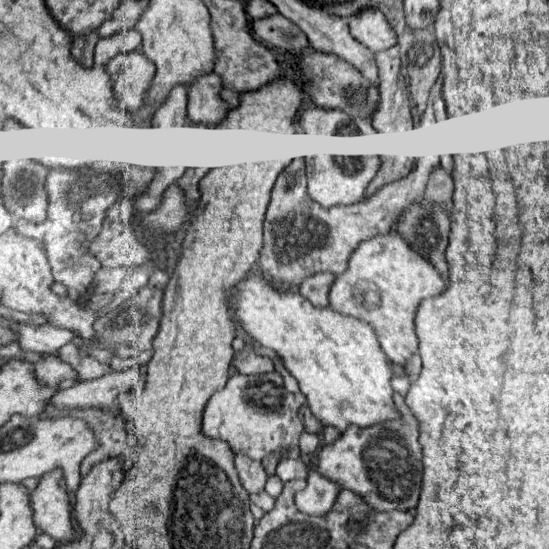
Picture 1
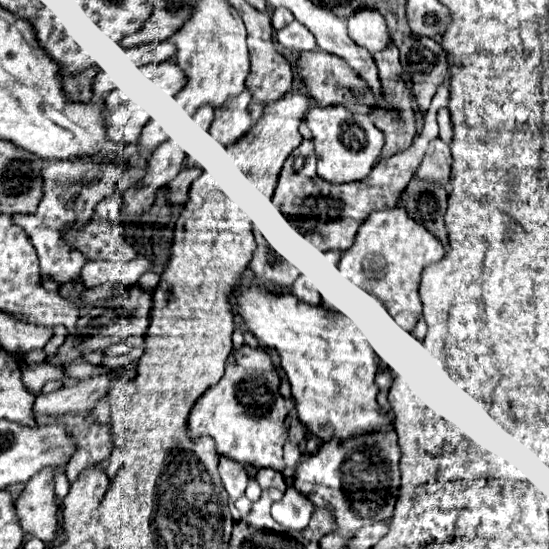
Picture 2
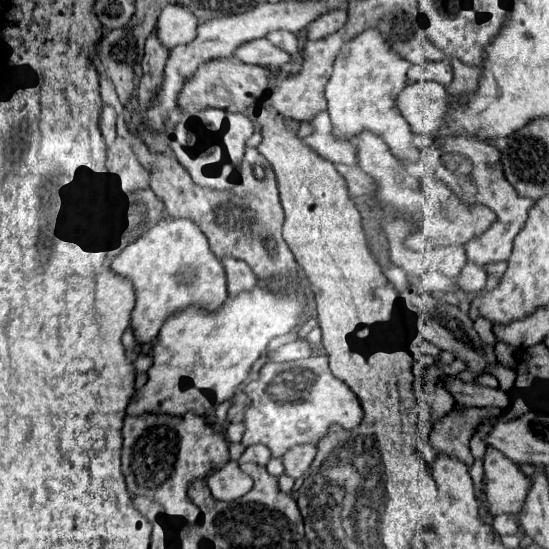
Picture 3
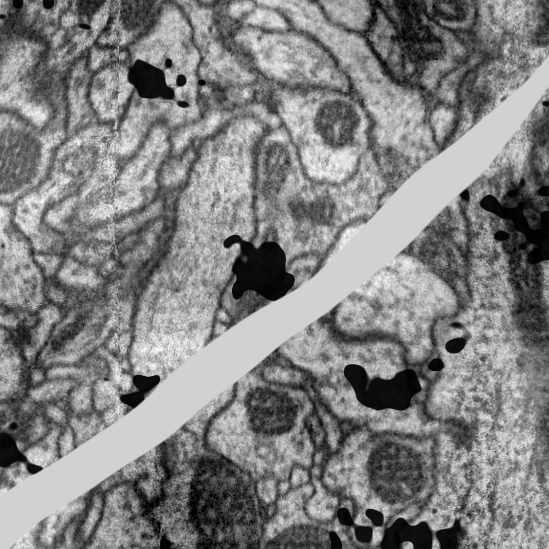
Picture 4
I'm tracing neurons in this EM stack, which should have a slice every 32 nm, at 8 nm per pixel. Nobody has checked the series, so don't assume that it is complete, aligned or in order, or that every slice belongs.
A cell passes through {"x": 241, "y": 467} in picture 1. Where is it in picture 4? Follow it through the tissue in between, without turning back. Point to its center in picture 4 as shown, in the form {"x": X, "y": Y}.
{"x": 267, "y": 491}

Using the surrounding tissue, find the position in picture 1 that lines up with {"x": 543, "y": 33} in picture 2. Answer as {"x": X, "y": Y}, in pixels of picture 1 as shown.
{"x": 531, "y": 13}

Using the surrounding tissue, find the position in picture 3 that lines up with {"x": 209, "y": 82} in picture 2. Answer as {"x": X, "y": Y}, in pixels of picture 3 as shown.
{"x": 368, "y": 108}

